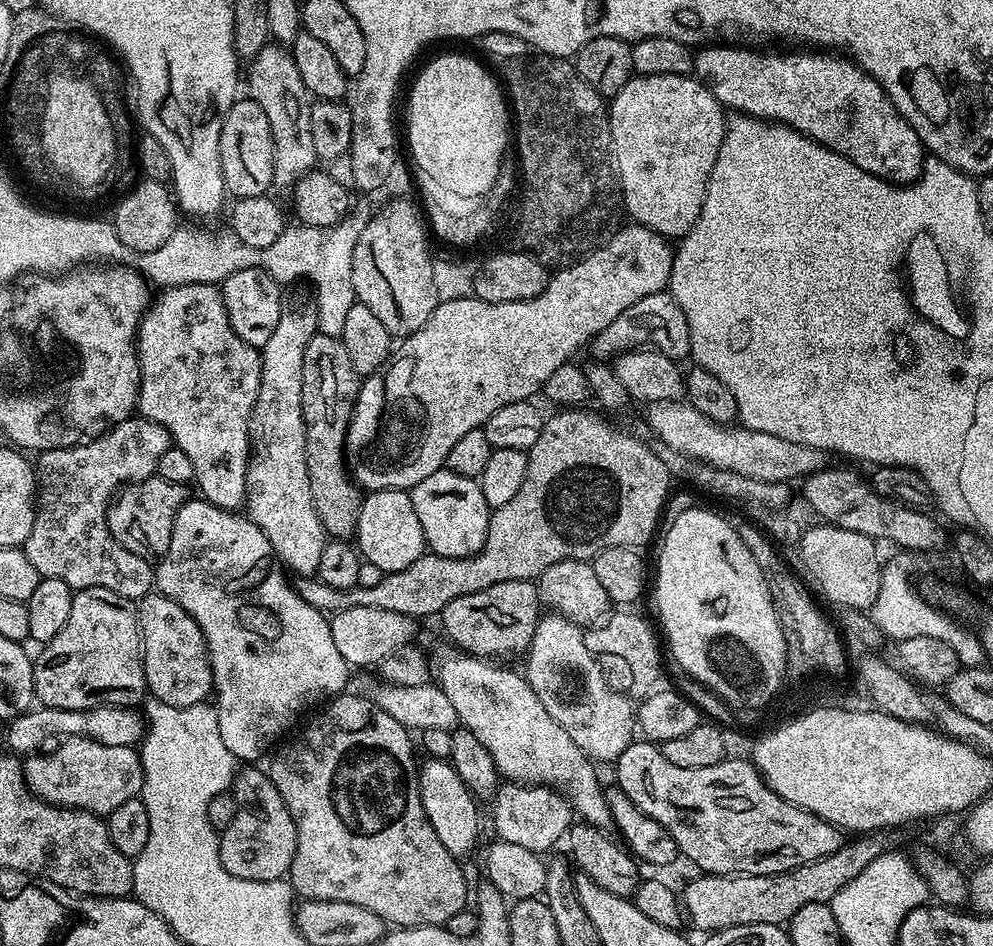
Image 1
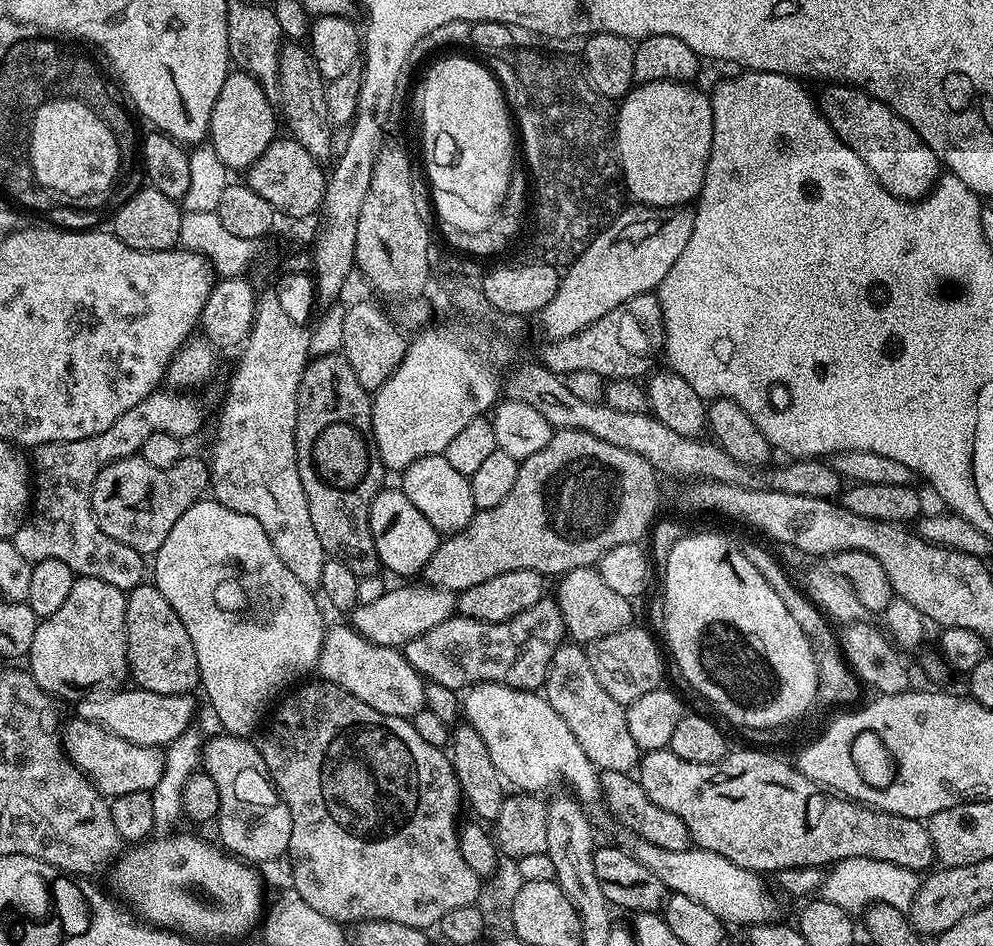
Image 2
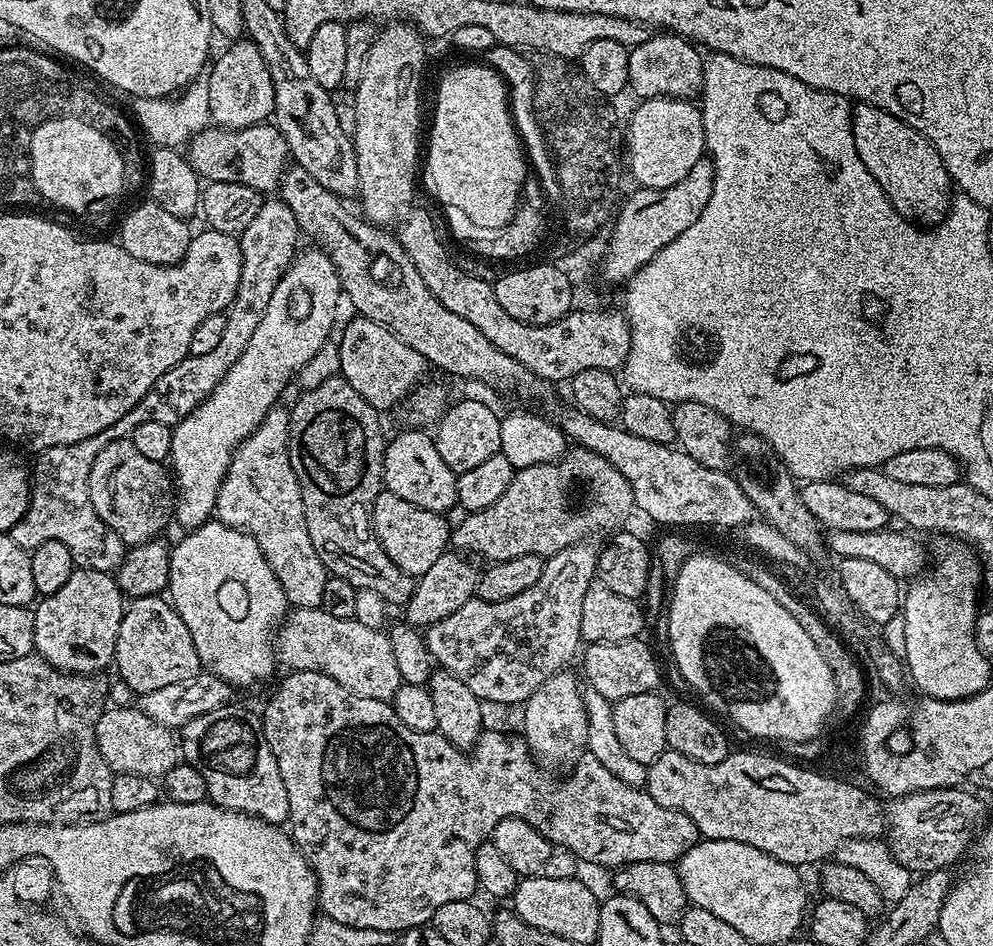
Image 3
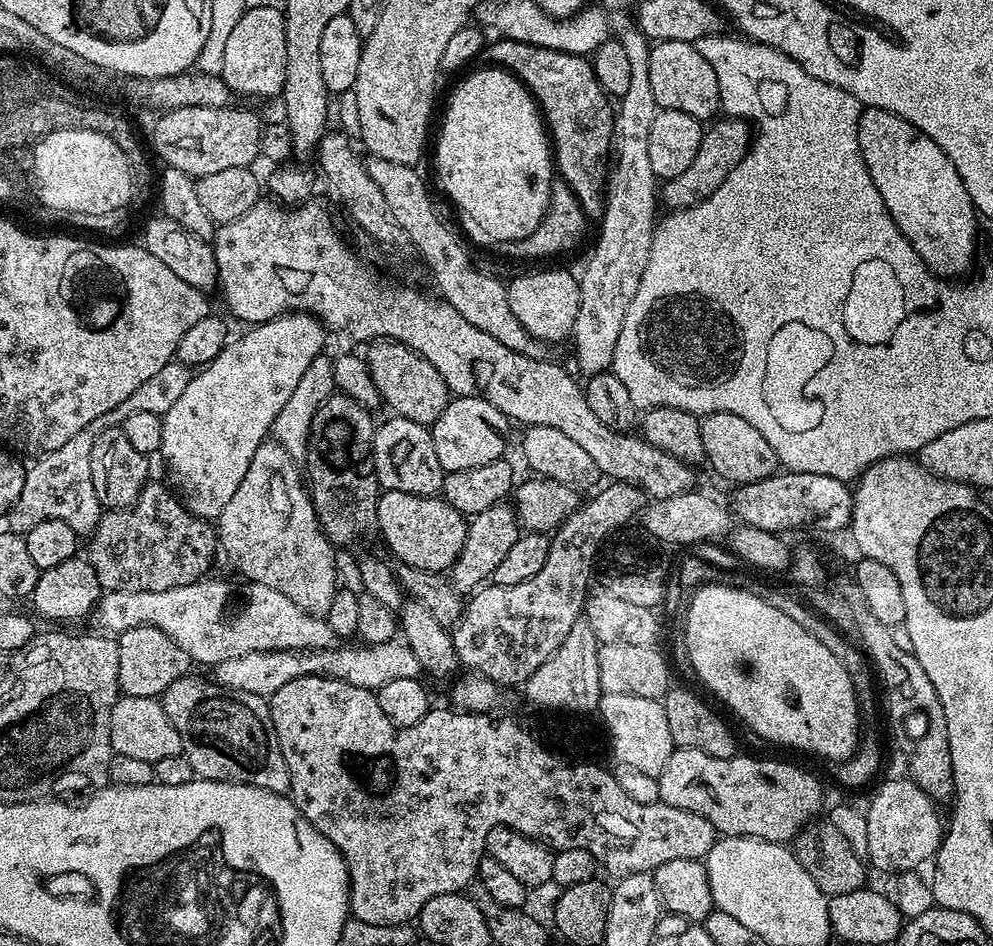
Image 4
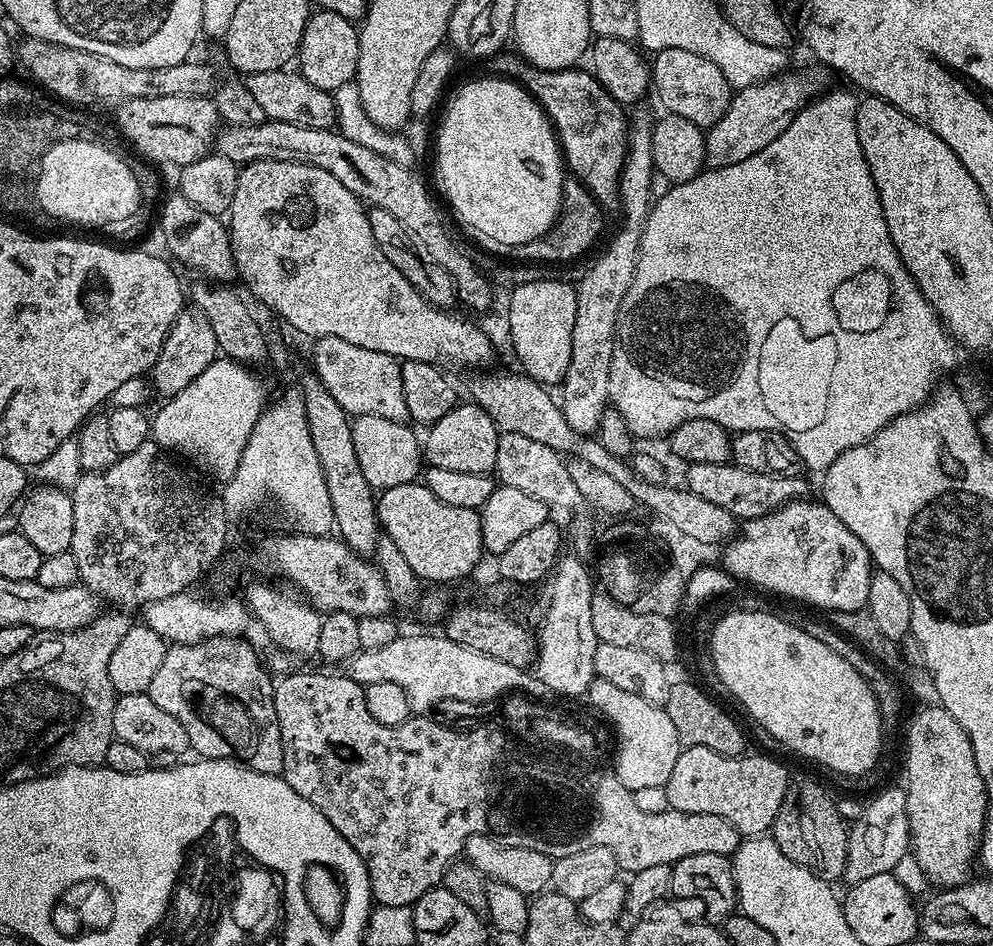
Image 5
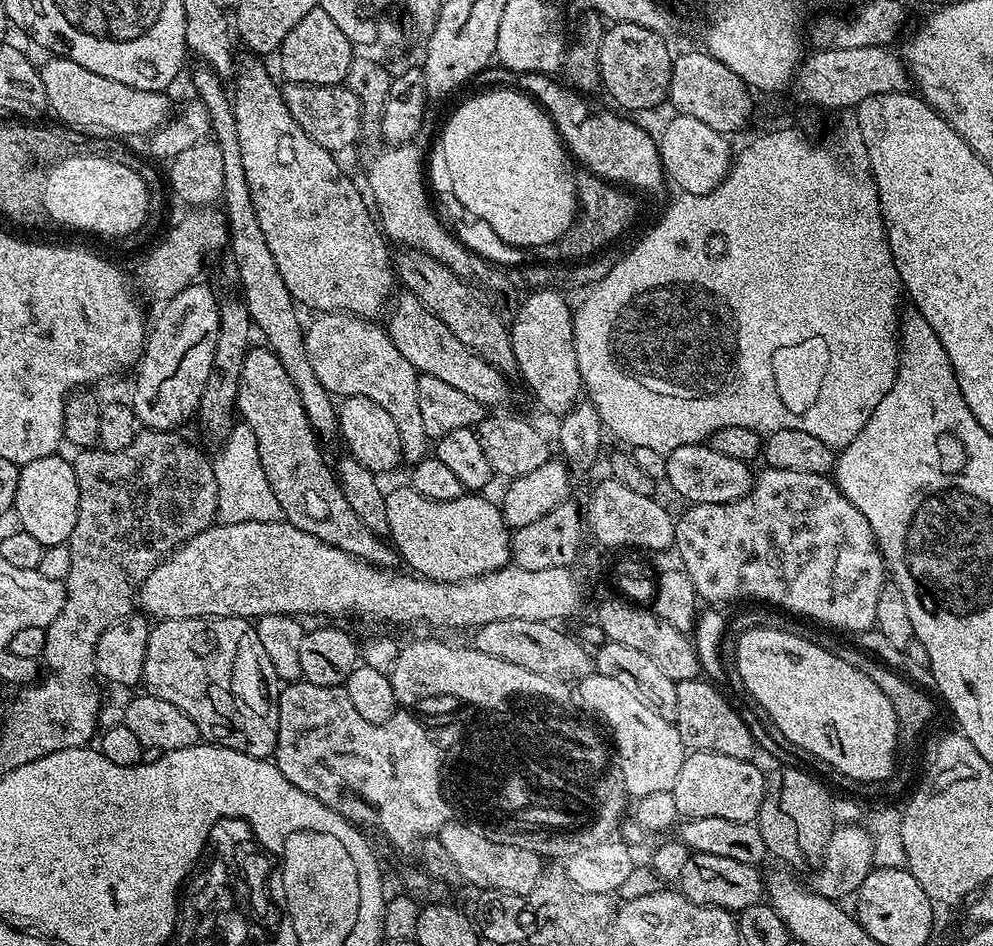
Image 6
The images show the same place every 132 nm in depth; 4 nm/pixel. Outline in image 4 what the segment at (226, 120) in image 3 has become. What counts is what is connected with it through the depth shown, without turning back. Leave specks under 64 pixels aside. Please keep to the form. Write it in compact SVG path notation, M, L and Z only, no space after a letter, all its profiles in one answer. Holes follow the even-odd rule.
M279 7L248 8L226 41L222 80L244 96L279 97L284 91L287 61L283 11Z

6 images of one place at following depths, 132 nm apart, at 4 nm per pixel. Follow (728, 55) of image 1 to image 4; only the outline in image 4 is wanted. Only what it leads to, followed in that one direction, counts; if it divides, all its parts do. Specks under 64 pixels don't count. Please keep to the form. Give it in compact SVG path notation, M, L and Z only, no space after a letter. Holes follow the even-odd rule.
M865 107L860 114L858 122L858 146L862 158L866 162L866 170L878 186L878 194L882 194L882 202L888 213L893 218L900 218L903 212L969 212L977 211L962 178L956 169L955 159L948 156L941 145L934 143L918 126L906 122L894 110L886 110L887 107Z

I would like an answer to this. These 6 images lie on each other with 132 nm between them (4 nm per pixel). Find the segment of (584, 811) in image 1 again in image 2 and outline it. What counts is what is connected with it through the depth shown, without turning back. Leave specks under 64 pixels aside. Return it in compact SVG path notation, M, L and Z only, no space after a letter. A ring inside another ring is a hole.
M474 684L471 685L463 693L462 696L462 716L467 723L471 724L472 728L482 736L482 740L486 744L486 749L489 751L490 759L497 768L497 774L501 776L509 785L513 784L513 789L519 790L524 794L544 794L547 788L556 788L559 784L565 784L567 791L575 796L577 800L584 806L590 804L601 803L602 797L600 795L600 772L590 762L590 758L586 758L586 754L582 750L582 746L578 746L578 738L574 738L574 734L570 734L570 726L566 726L566 722L562 722L562 714L558 714L558 710L554 710L554 706L550 706L550 702L539 691L533 690L527 692L526 690L518 690L511 688L505 684ZM616 826L613 829L611 843L615 847L642 862L669 893L681 892L686 898L694 898L694 902L706 906L706 910L713 912L725 925L771 924L777 919L776 900L768 893L761 873L746 870L722 858L722 854L714 854L705 848L689 846L686 850L662 850L662 846L646 842L629 828Z

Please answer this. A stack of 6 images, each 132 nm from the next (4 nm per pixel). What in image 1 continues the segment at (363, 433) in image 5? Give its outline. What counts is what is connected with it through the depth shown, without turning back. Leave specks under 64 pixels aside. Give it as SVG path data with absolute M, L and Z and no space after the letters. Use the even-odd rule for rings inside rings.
M441 470L430 474L430 478L422 478L422 482L410 489L410 495L414 502L414 514L418 514L418 522L422 522L425 545L435 555L462 558L482 550L490 509L486 498L482 498L479 483L473 477Z

